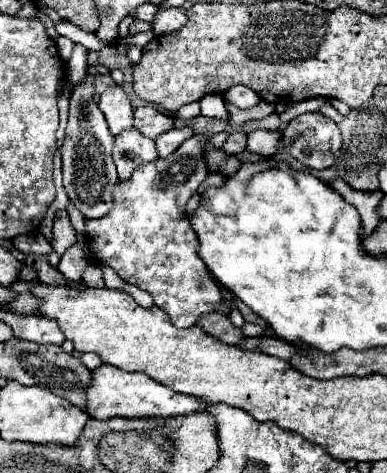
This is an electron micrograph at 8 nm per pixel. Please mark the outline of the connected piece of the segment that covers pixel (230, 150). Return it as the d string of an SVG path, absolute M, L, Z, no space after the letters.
M231 133L223 145L223 151L227 155L237 155L247 147L247 133Z

